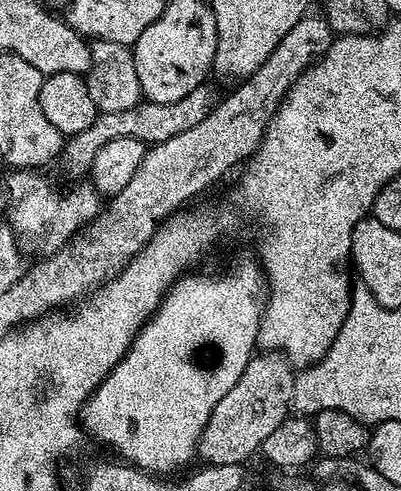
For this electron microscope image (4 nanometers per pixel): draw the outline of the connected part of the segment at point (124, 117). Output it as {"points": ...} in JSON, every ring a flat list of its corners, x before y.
{"points":[[205,83,194,87,194,91,186,95,186,99,174,99,174,103,154,103,144,99,140,104,130,107,130,111,100,113,94,119,94,123,86,127,86,131,78,131,78,135,65,140,62,150,65,171,70,176,76,177,72,179,83,178,80,176,83,173,85,176,92,168,94,155,98,155,98,151,102,151,102,147,110,143,110,139,138,139,147,147,166,143,166,139,174,139,174,135,182,135,182,131,190,131,190,127,202,123,202,119,206,119,206,115,210,115,212,111,214,98,212,99,210,86,211,84]]}

